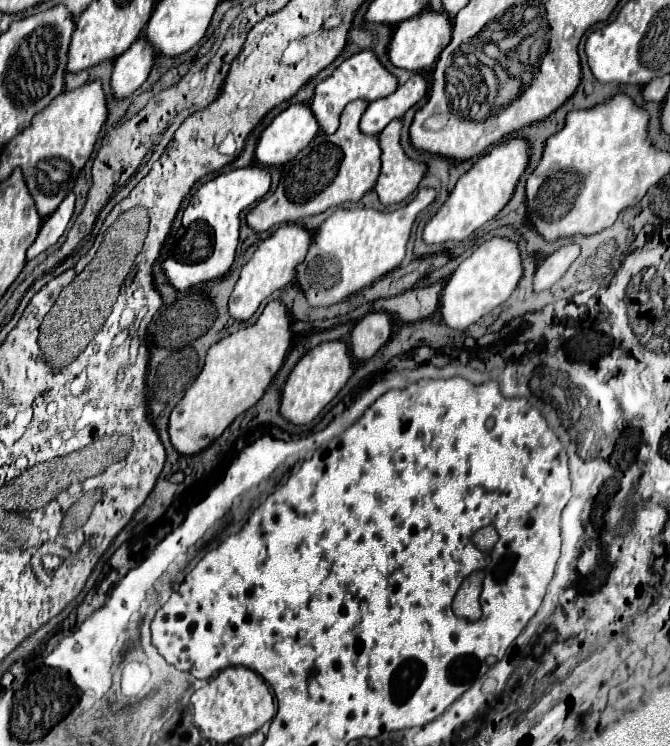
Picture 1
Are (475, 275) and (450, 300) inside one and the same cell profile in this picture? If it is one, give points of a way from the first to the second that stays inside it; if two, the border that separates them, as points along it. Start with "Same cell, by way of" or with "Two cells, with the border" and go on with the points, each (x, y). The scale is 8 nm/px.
Same cell, by way of (460, 288)

